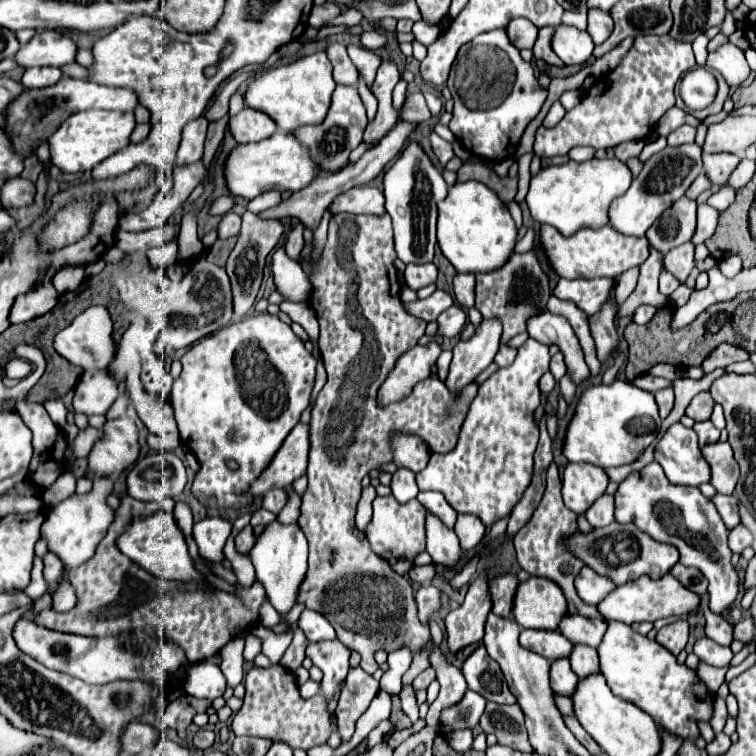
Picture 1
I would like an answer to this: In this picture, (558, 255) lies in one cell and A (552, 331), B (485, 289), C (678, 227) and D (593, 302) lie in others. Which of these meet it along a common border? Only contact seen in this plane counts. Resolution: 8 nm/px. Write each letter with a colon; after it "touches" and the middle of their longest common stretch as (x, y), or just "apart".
A: apart
B: touches (541, 257)
C: touches (648, 241)
D: touches (587, 278)

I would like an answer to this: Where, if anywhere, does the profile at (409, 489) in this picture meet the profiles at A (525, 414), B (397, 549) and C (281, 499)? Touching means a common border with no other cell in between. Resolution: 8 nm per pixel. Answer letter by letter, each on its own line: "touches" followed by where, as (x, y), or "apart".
A: touches (416, 482)
B: touches (402, 502)
C: apart

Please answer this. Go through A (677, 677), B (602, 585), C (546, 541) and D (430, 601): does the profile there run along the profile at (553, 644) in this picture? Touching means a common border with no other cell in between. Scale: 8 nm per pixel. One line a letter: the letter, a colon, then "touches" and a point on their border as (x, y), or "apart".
A: apart
B: apart
C: apart
D: apart

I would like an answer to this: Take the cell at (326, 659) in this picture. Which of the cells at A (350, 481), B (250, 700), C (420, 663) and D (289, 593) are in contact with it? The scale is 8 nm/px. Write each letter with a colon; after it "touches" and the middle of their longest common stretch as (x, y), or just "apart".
A: touches (343, 644)
B: touches (323, 696)
C: apart
D: apart

